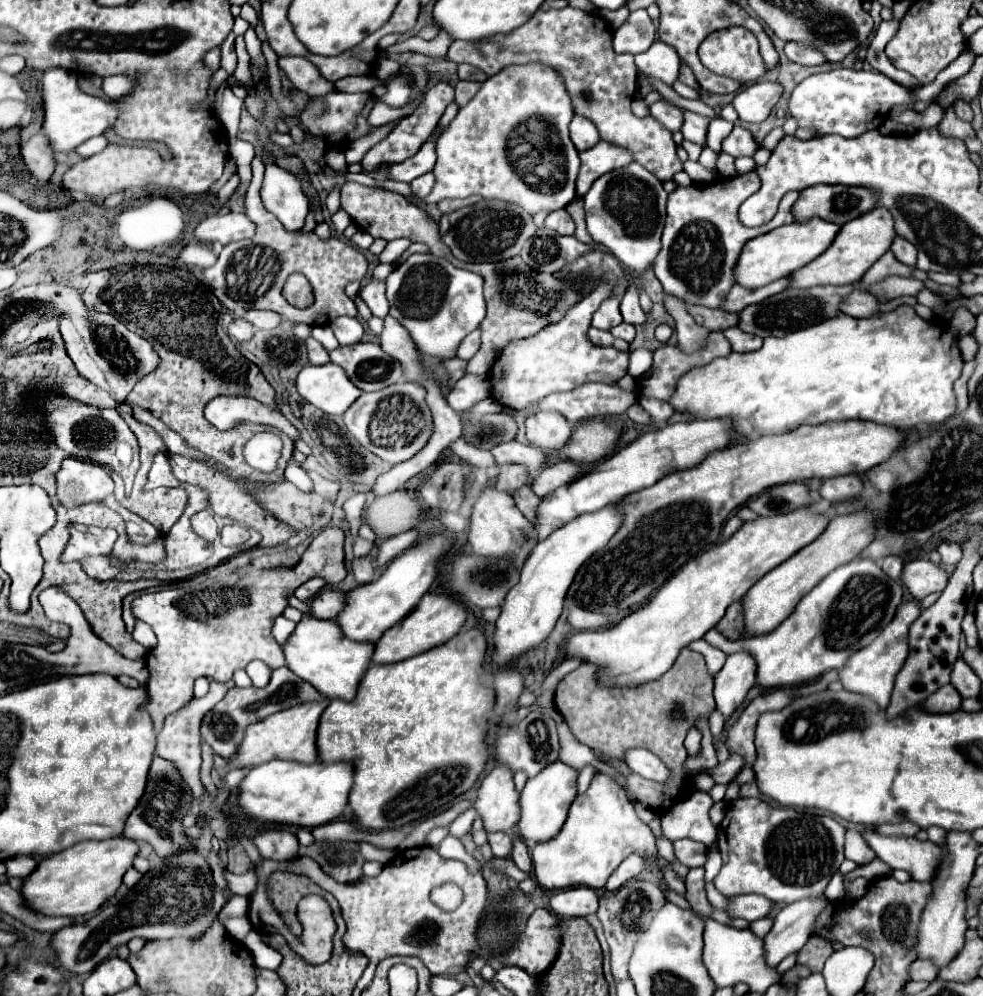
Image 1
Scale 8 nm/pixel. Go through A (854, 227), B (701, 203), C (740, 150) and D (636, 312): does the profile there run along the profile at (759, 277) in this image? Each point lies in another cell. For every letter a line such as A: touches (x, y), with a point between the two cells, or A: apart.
A: touches (820, 254)
B: touches (753, 238)
C: apart
D: apart

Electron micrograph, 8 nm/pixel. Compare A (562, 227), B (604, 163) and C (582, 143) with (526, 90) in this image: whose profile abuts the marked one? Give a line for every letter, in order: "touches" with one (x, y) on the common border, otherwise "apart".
A: touches (557, 210)
B: touches (577, 173)
C: touches (569, 135)

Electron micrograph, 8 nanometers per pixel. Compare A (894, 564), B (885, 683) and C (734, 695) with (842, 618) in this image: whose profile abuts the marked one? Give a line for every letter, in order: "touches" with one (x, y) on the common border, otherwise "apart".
A: touches (889, 575)
B: touches (872, 640)
C: touches (753, 658)

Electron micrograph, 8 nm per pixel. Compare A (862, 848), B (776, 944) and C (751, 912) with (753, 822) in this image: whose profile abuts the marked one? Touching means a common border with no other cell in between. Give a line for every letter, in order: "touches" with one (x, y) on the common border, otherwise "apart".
A: touches (844, 843)
B: touches (804, 898)
C: touches (754, 893)

